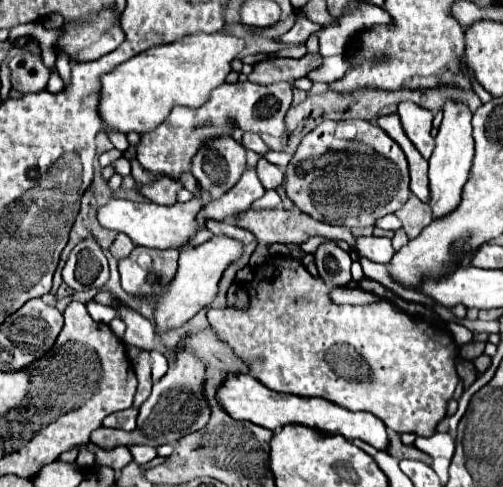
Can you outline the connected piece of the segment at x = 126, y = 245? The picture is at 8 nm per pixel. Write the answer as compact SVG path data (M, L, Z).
M118 234L116 236L116 240L112 242L112 246L110 246L110 252L112 252L112 256L114 258L126 258L130 252L134 250L134 242L126 236L126 234Z

